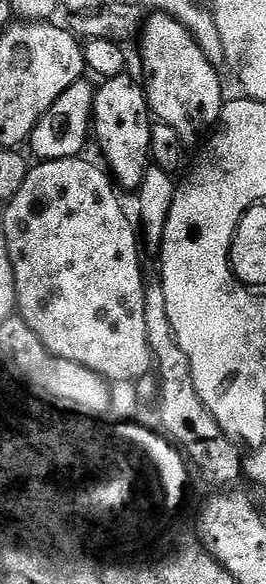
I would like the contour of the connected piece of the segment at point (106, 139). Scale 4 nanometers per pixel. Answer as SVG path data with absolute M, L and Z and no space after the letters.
M124 73L104 80L96 88L92 122L93 135L99 141L108 172L122 190L134 192L150 164L153 119L140 82L129 76Z

